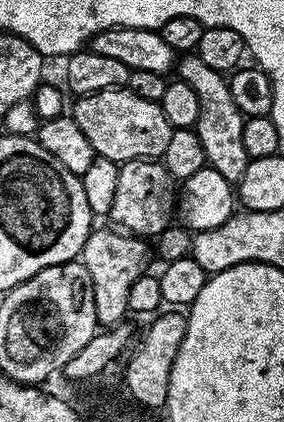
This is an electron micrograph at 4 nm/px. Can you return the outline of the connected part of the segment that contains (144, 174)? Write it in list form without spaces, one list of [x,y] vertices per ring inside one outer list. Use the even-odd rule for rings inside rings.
[[[155,159],[128,160],[120,165],[118,190],[114,194],[114,206],[110,213],[111,223],[133,236],[157,238],[173,223],[177,197],[177,185],[163,163]]]

